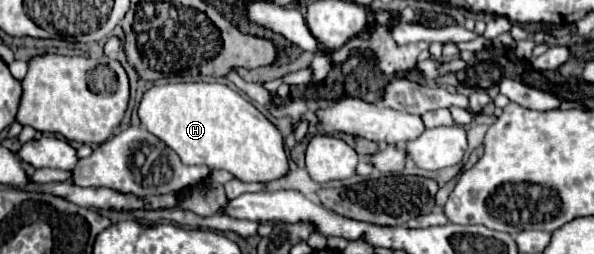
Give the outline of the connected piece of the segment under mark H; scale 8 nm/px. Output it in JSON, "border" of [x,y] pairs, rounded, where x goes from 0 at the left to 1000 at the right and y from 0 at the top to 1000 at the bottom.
{"border":[[[365,323],[274,331],[244,362],[234,409],[241,496],[291,583],[308,646],[375,661],[406,717],[460,717],[487,677],[473,520],[406,370]]]}

